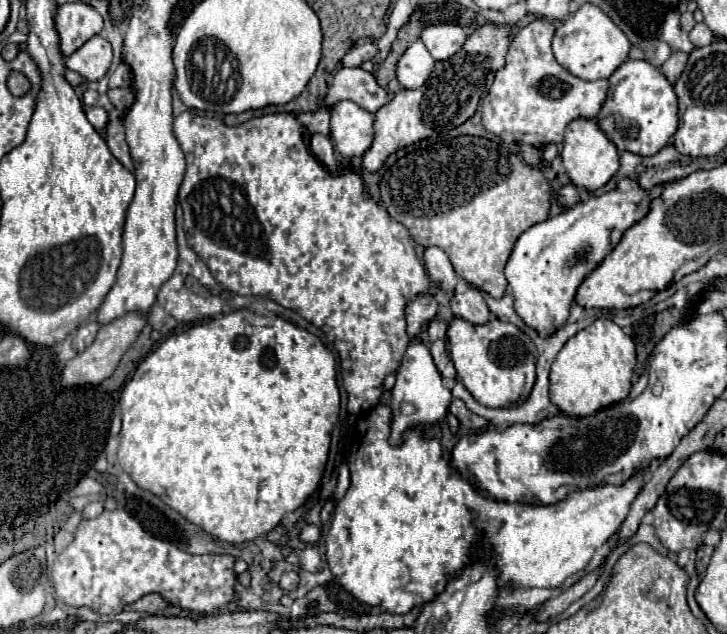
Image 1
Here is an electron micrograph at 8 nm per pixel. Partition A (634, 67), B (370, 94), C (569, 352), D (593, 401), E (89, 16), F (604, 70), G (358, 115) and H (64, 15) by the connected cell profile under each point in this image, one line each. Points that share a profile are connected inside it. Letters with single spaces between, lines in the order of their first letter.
A
B
C D
E H
F
G

